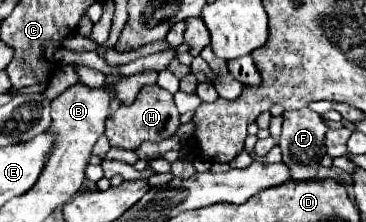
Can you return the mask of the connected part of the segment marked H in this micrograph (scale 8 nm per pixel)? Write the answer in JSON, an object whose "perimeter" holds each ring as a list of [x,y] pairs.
{"perimeter":[[[153,84],[153,86],[145,86],[137,100],[129,106],[119,106],[109,118],[107,118],[107,128],[105,128],[105,136],[109,138],[111,146],[115,148],[125,148],[125,150],[137,150],[143,142],[161,142],[165,138],[171,138],[181,122],[179,122],[181,114],[177,112],[177,106],[173,102],[173,94],[163,90],[161,86]]]}

